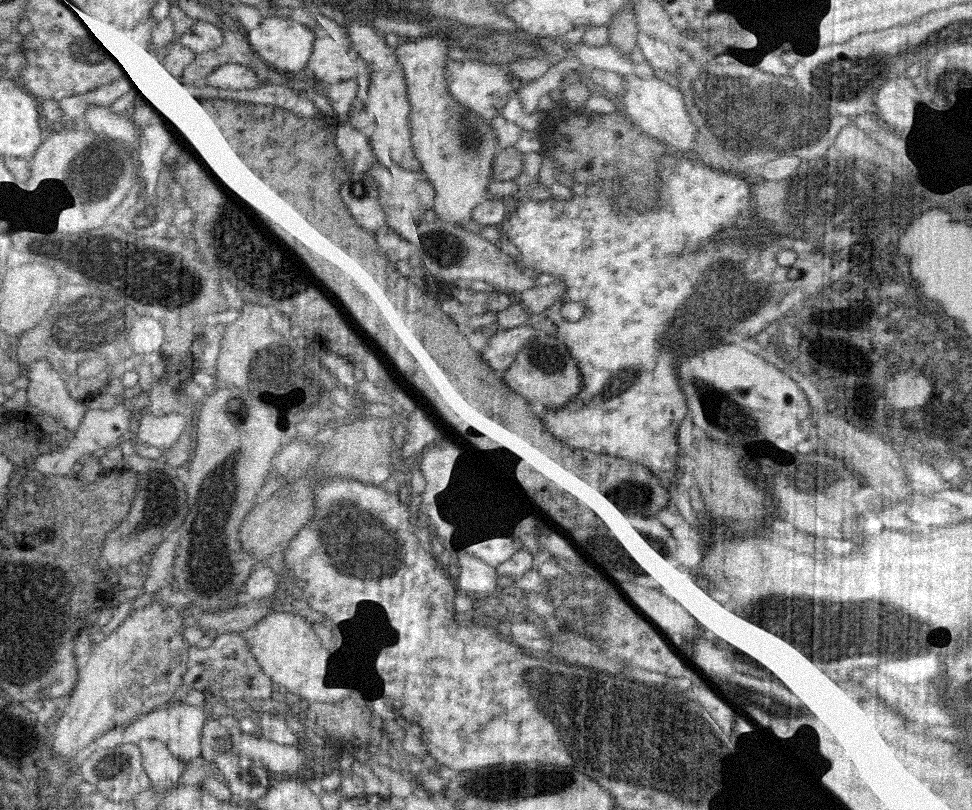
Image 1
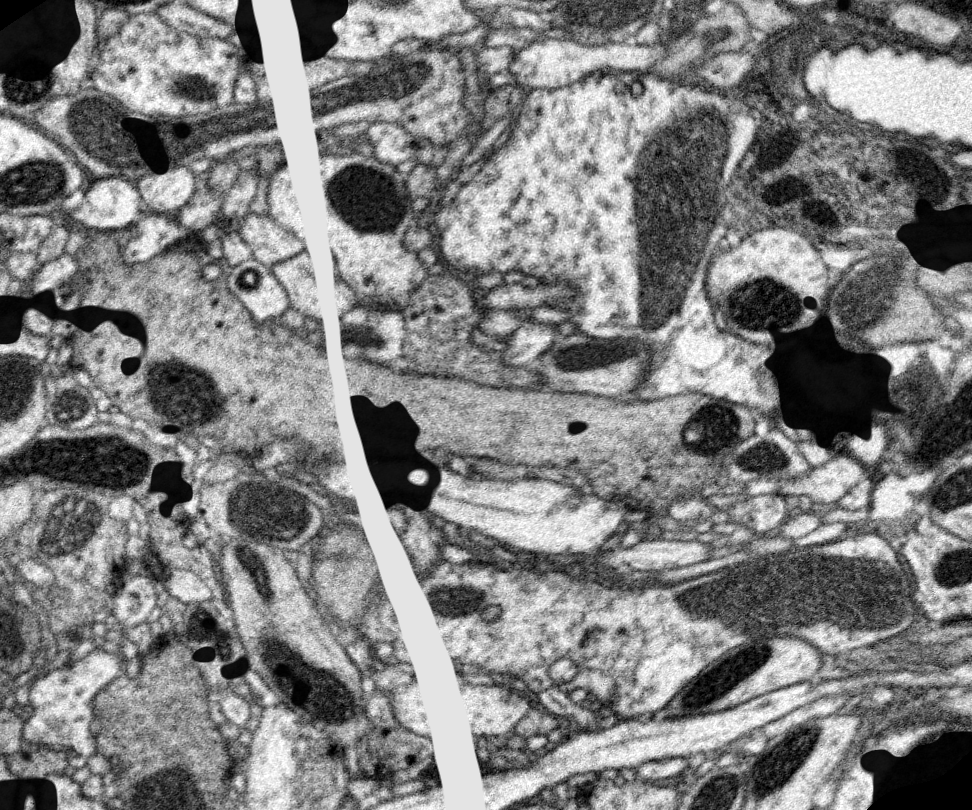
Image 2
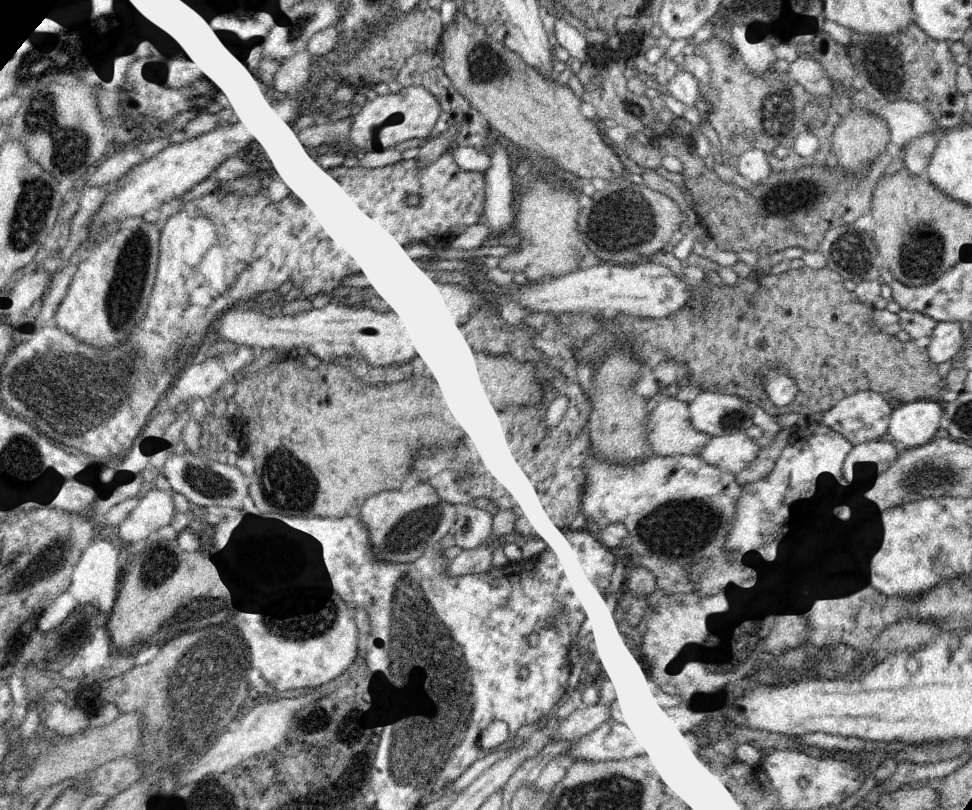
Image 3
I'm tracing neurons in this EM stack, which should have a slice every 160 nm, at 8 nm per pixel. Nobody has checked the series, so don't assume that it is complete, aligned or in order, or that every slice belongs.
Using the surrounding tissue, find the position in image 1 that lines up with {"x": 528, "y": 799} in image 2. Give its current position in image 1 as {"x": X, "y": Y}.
{"x": 311, "y": 780}

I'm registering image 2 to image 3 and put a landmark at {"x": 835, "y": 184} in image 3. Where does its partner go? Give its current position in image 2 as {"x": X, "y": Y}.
{"x": 58, "y": 455}

